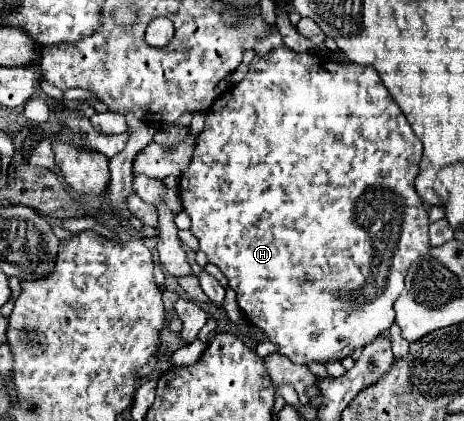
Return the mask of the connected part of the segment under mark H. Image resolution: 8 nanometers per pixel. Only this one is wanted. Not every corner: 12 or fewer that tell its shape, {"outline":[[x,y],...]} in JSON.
{"outline":[[286,46],[180,196],[298,364],[394,324],[422,142],[372,66]]}

